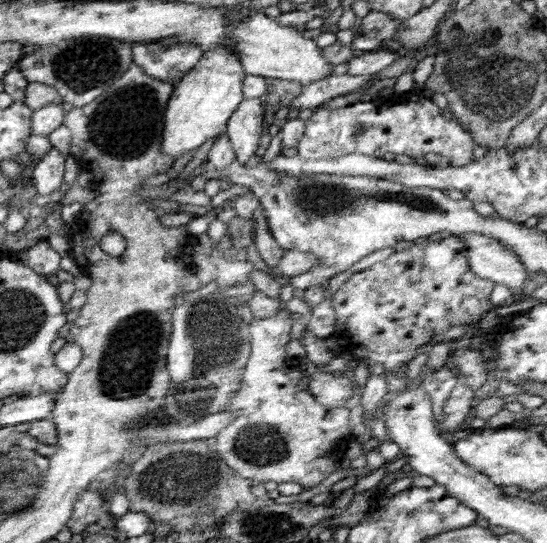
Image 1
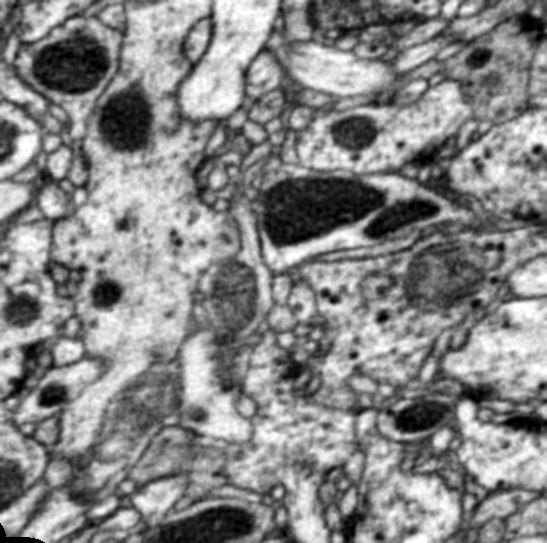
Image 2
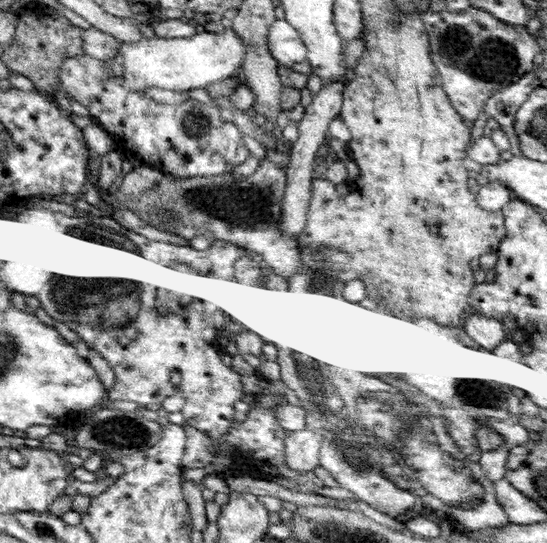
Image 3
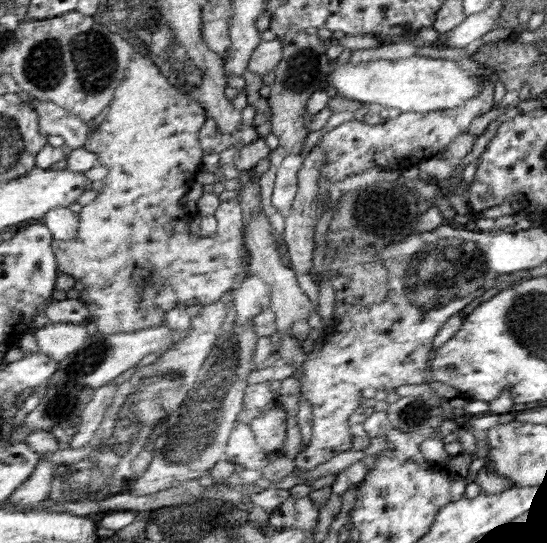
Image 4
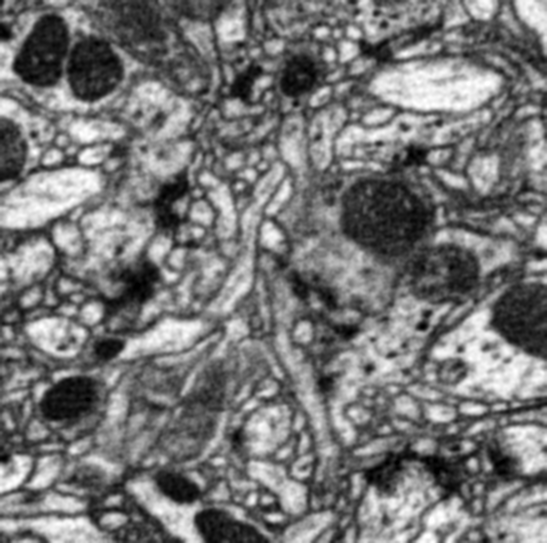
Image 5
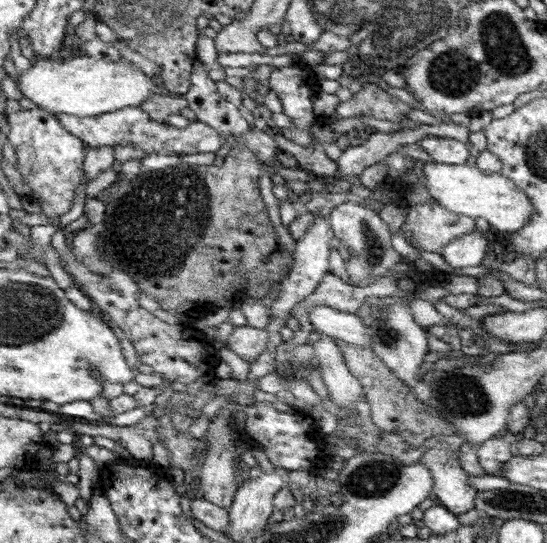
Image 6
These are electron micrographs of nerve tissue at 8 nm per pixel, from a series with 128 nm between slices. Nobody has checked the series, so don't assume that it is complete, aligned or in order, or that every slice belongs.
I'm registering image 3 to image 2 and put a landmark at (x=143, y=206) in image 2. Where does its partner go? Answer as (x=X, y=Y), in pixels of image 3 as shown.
(x=409, y=187)

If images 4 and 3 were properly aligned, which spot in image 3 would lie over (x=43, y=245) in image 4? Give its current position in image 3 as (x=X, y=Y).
(x=508, y=228)

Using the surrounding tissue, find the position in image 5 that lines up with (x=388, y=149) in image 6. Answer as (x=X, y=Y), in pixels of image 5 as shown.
(x=158, y=149)

